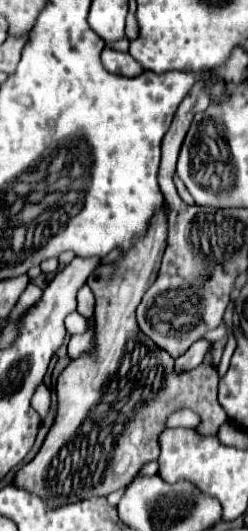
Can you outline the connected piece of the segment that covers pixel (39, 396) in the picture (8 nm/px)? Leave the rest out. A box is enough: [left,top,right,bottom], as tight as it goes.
[31,383,51,416]

